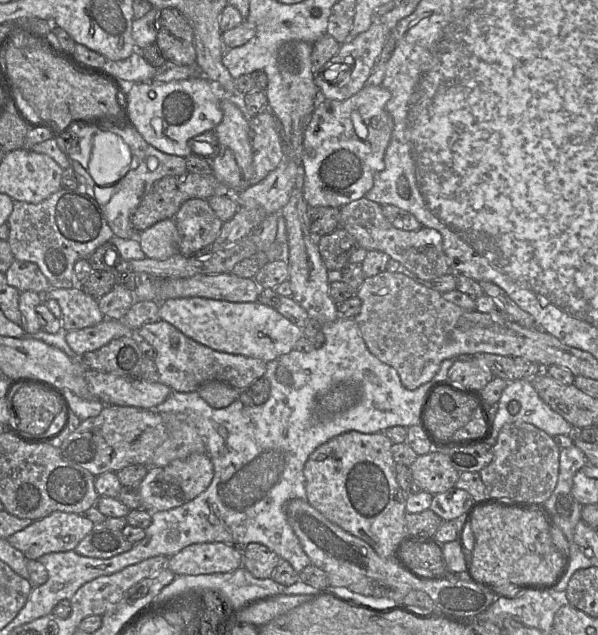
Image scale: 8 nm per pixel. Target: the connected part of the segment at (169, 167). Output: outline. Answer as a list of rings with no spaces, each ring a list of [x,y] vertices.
[[[134,126],[126,128],[111,127],[108,131],[120,136],[129,146],[132,161],[130,163],[130,169],[114,185],[114,193],[112,194],[109,202],[107,204],[99,205],[114,235],[123,239],[130,239],[138,234],[131,225],[131,215],[138,207],[144,196],[148,193],[152,185],[156,181],[167,176],[181,176],[188,172],[188,170],[185,158],[166,154],[157,150],[144,140],[142,135]]]

